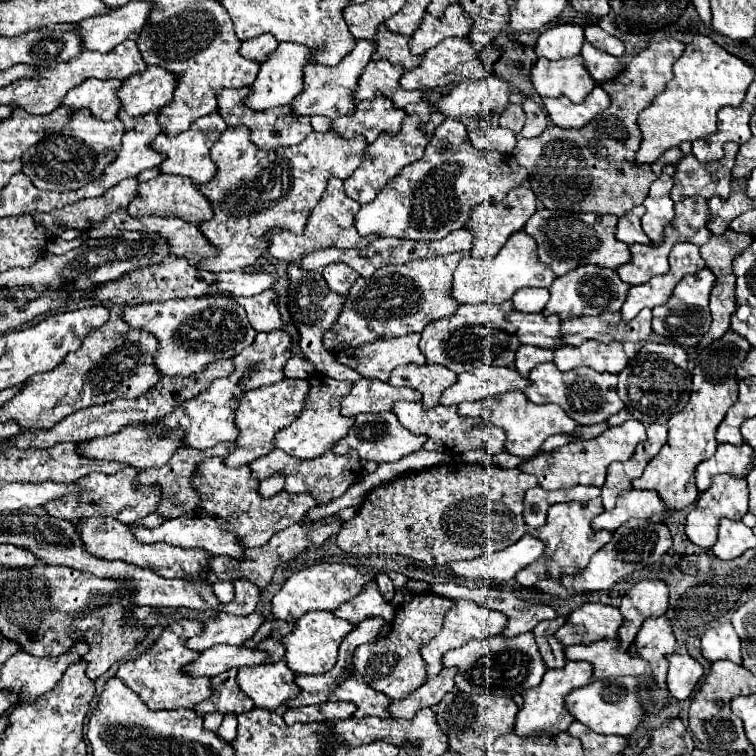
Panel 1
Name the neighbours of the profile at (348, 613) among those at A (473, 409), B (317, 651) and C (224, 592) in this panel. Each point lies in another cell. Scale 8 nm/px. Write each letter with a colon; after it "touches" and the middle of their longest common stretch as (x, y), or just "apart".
A: apart
B: touches (344, 618)
C: apart

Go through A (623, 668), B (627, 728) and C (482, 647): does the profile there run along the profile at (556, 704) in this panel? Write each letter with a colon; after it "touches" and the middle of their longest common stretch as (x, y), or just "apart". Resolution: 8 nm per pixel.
A: touches (587, 662)
B: touches (567, 694)
C: touches (535, 686)

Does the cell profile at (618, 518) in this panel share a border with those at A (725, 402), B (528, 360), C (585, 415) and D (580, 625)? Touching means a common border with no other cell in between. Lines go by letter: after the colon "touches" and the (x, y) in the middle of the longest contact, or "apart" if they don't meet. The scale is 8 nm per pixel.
A: touches (656, 493)
B: apart
C: apart
D: apart

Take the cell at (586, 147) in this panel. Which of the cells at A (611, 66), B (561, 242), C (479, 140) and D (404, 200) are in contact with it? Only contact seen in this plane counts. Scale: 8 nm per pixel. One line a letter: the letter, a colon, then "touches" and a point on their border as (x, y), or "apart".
A: touches (613, 79)
B: touches (582, 212)
C: touches (515, 145)
D: touches (523, 168)

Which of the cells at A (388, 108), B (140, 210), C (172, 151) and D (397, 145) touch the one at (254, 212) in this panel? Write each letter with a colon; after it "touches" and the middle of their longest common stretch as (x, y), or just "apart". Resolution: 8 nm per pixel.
A: touches (352, 136)
B: touches (208, 201)
C: touches (212, 158)
D: touches (359, 165)

